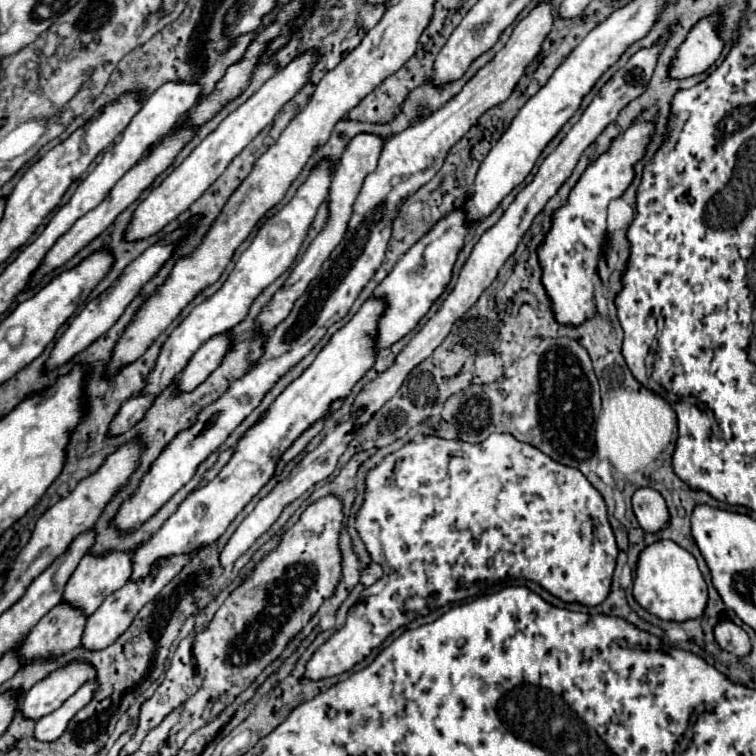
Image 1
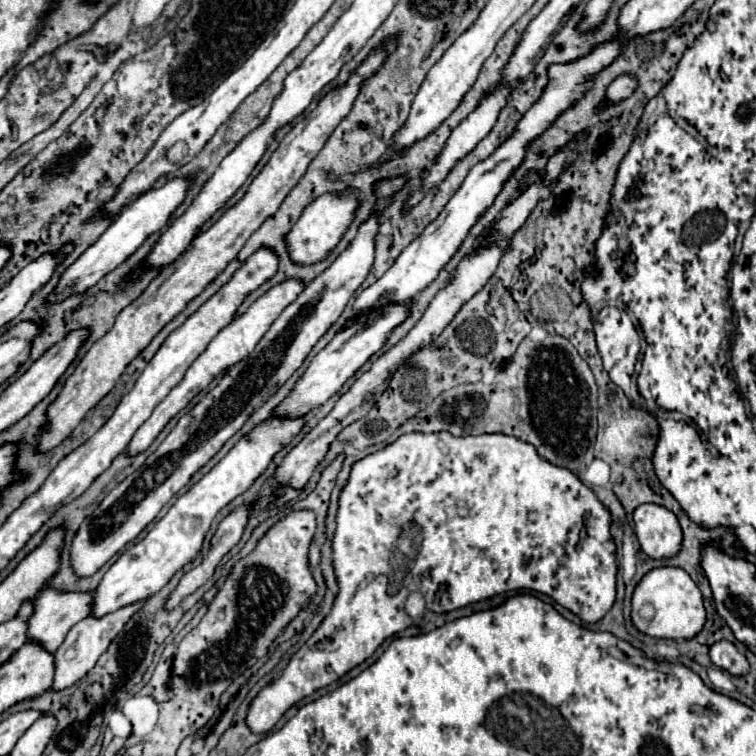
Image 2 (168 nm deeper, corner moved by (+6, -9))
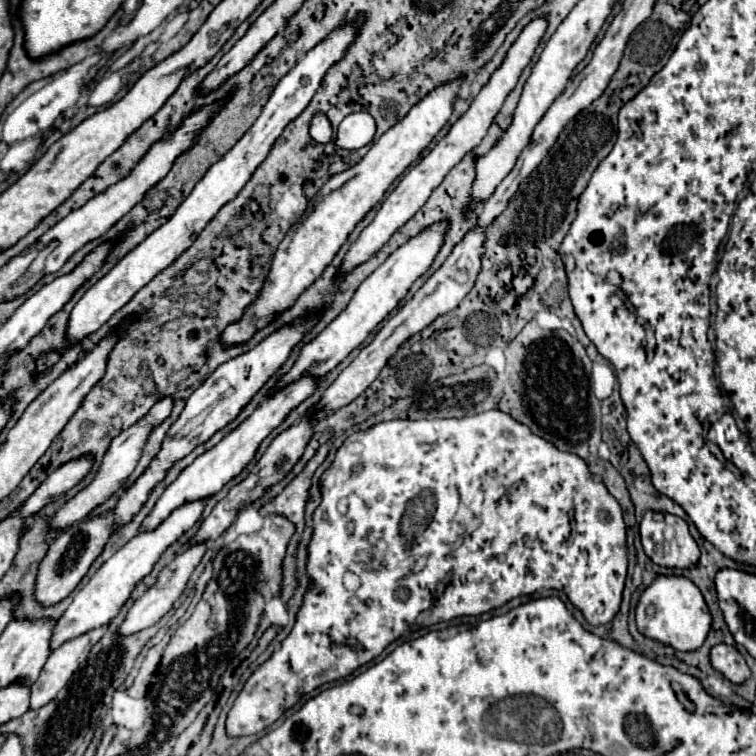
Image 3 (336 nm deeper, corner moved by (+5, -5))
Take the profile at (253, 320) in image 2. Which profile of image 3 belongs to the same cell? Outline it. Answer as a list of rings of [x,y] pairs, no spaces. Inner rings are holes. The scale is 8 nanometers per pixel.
[[[162,396],[162,400],[158,400],[158,402],[154,404],[154,408],[150,408],[150,412],[148,412],[142,420],[138,420],[138,424],[132,424],[126,432],[120,432],[120,436],[116,436],[116,438],[112,440],[112,444],[110,444],[110,448],[108,448],[108,452],[106,452],[106,456],[104,456],[104,462],[102,462],[102,466],[100,466],[100,470],[98,470],[94,482],[92,482],[88,488],[84,488],[78,496],[74,496],[68,504],[64,504],[64,506],[54,514],[52,524],[54,524],[56,528],[70,528],[70,526],[78,524],[80,520],[84,520],[84,518],[88,516],[88,512],[90,512],[94,506],[98,506],[100,502],[108,500],[108,498],[124,484],[124,480],[126,480],[126,478],[132,474],[132,470],[136,468],[136,464],[138,464],[138,460],[140,460],[140,456],[142,456],[142,448],[144,448],[144,444],[146,444],[150,432],[152,432],[154,428],[158,428],[158,426],[170,416],[172,406],[174,406],[174,400],[170,400],[170,396]]]

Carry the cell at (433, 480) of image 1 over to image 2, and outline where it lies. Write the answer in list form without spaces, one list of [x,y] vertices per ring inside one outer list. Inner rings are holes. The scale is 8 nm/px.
[[[447,430],[431,432],[431,434],[423,434],[423,432],[403,434],[395,442],[385,446],[383,450],[367,454],[363,460],[357,460],[351,466],[351,474],[347,478],[347,484],[343,486],[343,490],[339,494],[339,510],[337,510],[335,522],[337,522],[337,528],[335,528],[335,534],[333,534],[333,540],[331,540],[331,550],[333,550],[331,564],[333,564],[333,570],[335,570],[335,578],[339,582],[339,592],[335,596],[333,608],[325,616],[321,626],[311,634],[311,638],[291,656],[289,664],[281,670],[281,674],[277,678],[273,678],[271,684],[263,686],[261,692],[251,700],[245,724],[253,734],[269,732],[277,724],[277,720],[293,704],[297,704],[301,698],[309,696],[311,692],[315,692],[315,690],[319,690],[323,686],[329,686],[331,682],[337,682],[351,668],[355,668],[357,664],[367,660],[383,644],[383,640],[387,640],[389,636],[393,636],[397,632],[403,632],[409,626],[413,626],[415,622],[405,612],[405,600],[407,600],[407,596],[411,592],[421,592],[425,596],[427,608],[433,608],[433,604],[443,598],[443,610],[441,612],[451,612],[451,610],[465,608],[465,606],[475,604],[475,602],[483,602],[483,600],[487,600],[487,598],[491,598],[495,594],[525,588],[525,590],[535,590],[535,592],[551,596],[555,602],[559,602],[561,606],[571,610],[583,622],[591,622],[591,624],[599,622],[611,610],[611,606],[615,602],[615,576],[617,576],[615,550],[617,550],[617,546],[615,546],[615,540],[611,538],[611,532],[609,532],[609,528],[611,528],[609,510],[597,500],[593,490],[587,488],[571,470],[553,466],[551,462],[543,460],[537,454],[533,444],[523,442],[523,440],[515,438],[515,436],[507,436],[507,434],[453,436]],[[449,508],[453,508],[455,514],[451,514]]]

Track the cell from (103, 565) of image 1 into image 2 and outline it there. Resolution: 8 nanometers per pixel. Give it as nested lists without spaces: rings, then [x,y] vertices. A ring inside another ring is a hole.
[[[45,588],[41,596],[33,604],[33,614],[27,620],[27,642],[35,642],[47,652],[55,652],[59,644],[65,640],[67,632],[85,616],[89,616],[89,604],[93,600],[93,592],[53,592],[51,588]]]

